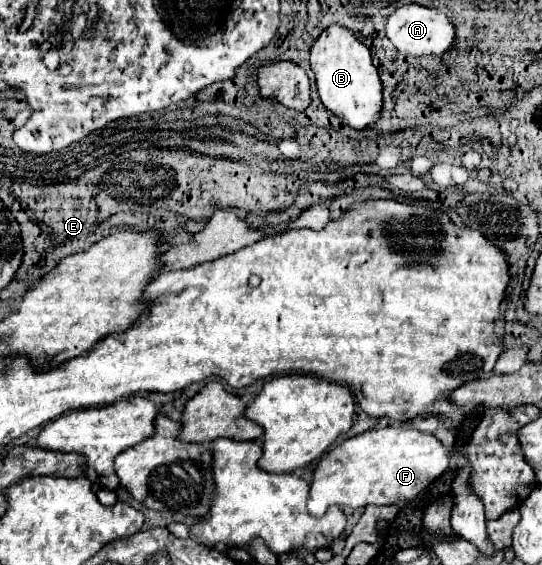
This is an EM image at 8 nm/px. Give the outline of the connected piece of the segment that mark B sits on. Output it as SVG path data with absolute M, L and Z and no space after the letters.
M332 25L314 43L310 51L310 67L316 77L318 95L324 107L342 119L344 125L362 131L380 119L382 109L382 81L372 63L372 55L352 31Z

